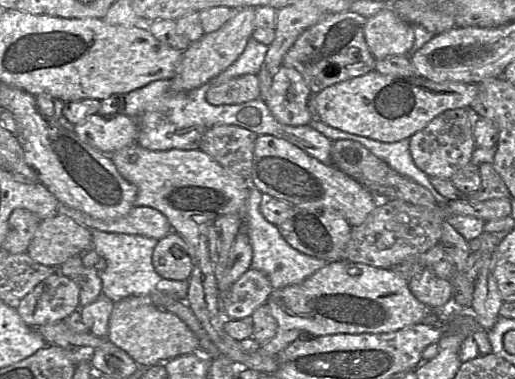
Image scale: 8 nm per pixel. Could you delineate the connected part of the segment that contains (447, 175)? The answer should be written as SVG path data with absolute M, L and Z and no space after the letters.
M470 107L447 110L412 135L409 138L409 149L416 167L429 178L450 179L459 169L471 162L476 147L473 131L479 117Z

